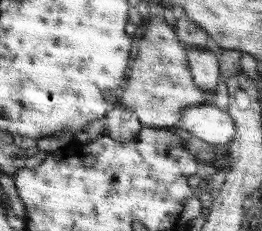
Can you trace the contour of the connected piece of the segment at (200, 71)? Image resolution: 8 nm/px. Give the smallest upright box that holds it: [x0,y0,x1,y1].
[186,48,220,104]

